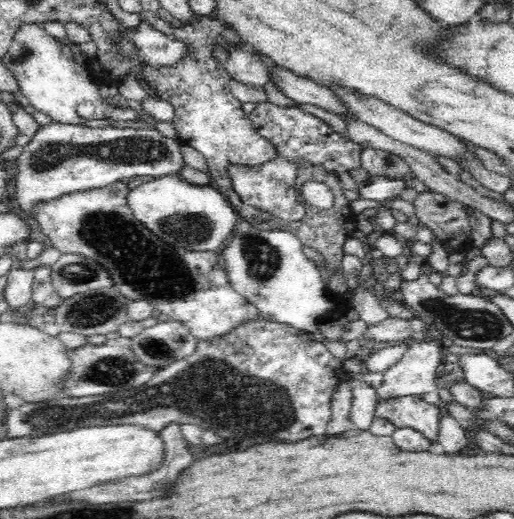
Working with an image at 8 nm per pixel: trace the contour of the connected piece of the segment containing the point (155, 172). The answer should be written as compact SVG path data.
M52 122L41 127L35 139L29 142L25 151L18 157L18 173L16 175L16 191L18 211L29 213L33 201L57 197L62 193L82 189L96 188L114 181L128 181L140 175L149 177L173 177L183 173L187 163L179 152L179 141L165 137L161 132L149 127L115 127L109 123L88 123L71 125Z

